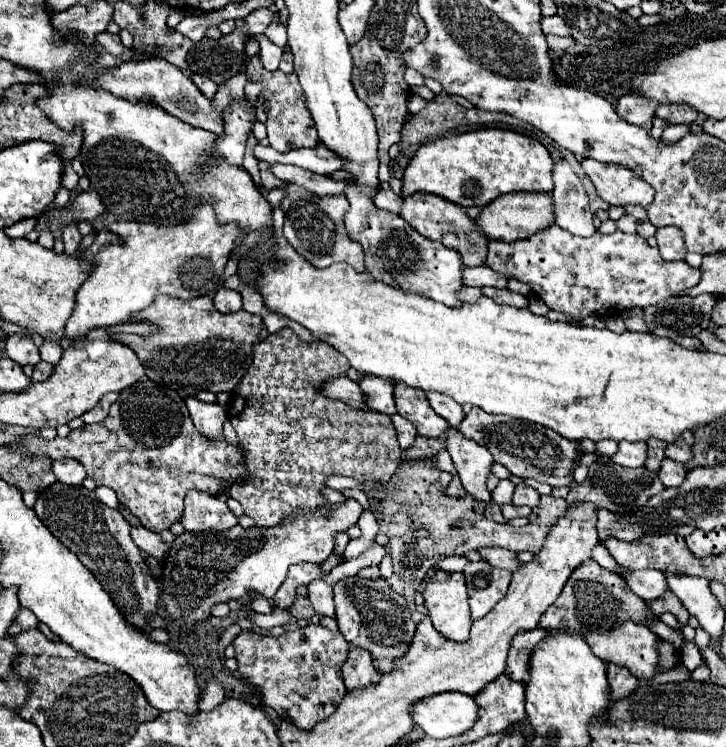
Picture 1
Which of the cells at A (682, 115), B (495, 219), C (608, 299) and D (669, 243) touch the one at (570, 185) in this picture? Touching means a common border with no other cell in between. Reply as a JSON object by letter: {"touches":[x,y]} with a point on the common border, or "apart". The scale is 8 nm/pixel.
{"A":"apart","B":{"touches":[553,207]},"C":{"touches":[571,232]},"D":"apart"}

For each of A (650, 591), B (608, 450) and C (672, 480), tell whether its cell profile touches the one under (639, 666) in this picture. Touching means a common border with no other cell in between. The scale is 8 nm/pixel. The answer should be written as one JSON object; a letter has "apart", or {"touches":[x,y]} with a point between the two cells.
{"A":"apart","B":"apart","C":"apart"}

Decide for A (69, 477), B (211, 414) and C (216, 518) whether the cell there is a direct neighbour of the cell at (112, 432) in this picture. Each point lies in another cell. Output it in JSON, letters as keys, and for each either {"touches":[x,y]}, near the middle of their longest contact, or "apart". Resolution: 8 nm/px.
{"A":{"touches":[75,460]},"B":{"touches":[194,424]},"C":{"touches":[187,494]}}

